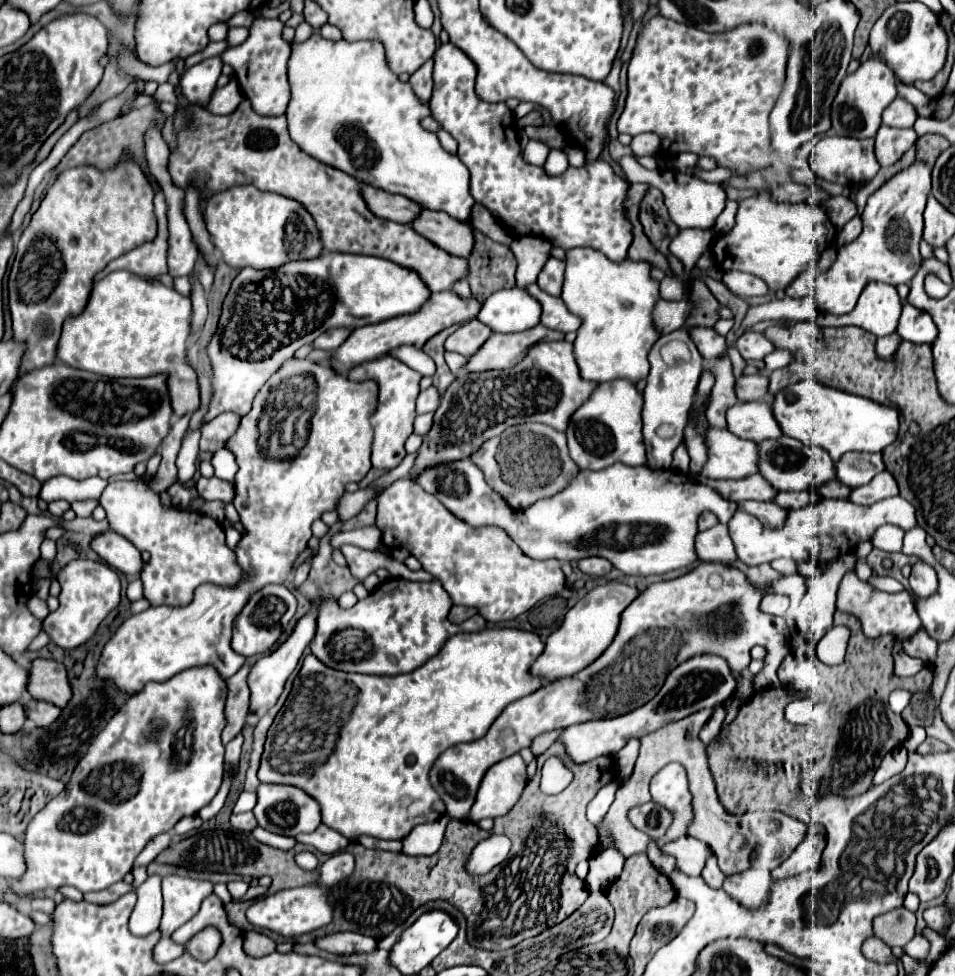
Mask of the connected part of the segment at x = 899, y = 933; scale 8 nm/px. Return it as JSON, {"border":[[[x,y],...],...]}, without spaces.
{"border":[[[904,907],[888,911],[876,917],[874,933],[890,947],[904,947],[916,933],[916,917]]]}

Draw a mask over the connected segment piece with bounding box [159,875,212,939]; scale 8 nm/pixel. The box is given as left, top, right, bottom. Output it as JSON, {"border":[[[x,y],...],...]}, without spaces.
{"border":[[[168,875],[162,879],[162,895],[164,895],[164,917],[159,930],[166,939],[170,937],[172,931],[182,927],[192,915],[198,913],[202,901],[208,895],[212,895],[212,883]]]}

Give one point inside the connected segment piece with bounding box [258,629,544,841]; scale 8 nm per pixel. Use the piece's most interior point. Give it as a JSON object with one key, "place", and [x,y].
{"place":[377,782]}

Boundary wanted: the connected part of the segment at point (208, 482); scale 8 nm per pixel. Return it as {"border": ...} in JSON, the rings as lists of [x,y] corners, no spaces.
{"border":[[[210,477],[210,479],[200,479],[196,483],[196,489],[200,493],[202,499],[206,501],[222,501],[222,503],[232,503],[236,497],[236,487],[230,481],[218,479],[218,477]]]}

